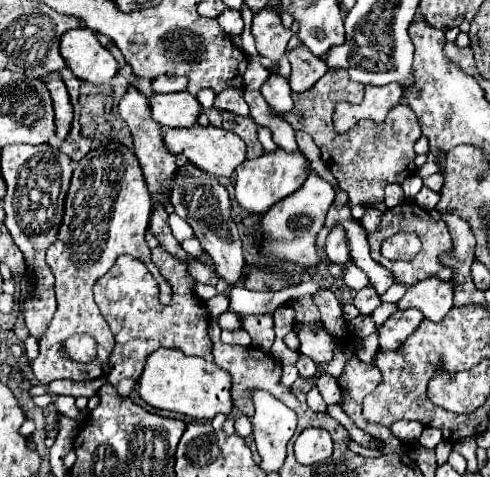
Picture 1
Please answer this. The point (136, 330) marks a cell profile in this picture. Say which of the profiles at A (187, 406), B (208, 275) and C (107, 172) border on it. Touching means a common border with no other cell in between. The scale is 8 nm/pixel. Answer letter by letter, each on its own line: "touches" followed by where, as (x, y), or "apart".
A: touches (170, 348)
B: touches (190, 272)
C: touches (104, 316)

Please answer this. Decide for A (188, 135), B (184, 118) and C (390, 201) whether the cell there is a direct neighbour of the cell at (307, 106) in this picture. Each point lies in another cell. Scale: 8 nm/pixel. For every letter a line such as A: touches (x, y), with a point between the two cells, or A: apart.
A: apart
B: apart
C: touches (387, 185)

